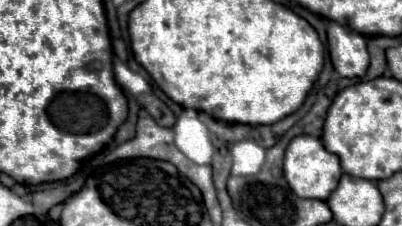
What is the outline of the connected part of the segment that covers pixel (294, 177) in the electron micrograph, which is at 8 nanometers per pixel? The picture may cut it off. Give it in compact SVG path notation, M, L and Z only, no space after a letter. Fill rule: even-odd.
M302 134L296 136L288 148L286 148L286 156L284 156L284 176L290 184L290 188L300 196L300 198L316 198L316 200L328 200L328 196L332 194L332 190L336 188L340 176L342 176L342 168L340 168L340 160L336 154L328 152L322 144L320 138Z

